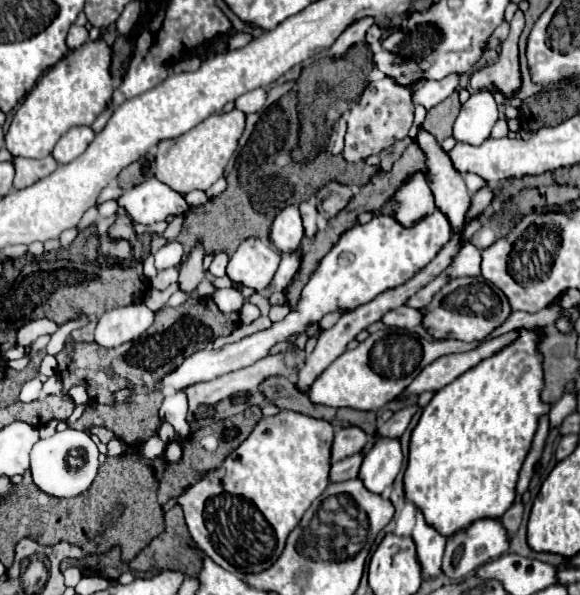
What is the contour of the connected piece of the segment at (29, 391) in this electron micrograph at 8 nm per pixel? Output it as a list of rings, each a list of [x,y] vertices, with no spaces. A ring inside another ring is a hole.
[[[36,377],[36,379],[30,379],[30,381],[22,387],[18,401],[24,401],[24,403],[36,401],[36,399],[40,399],[40,391],[42,391],[42,381],[40,381],[38,377]]]

